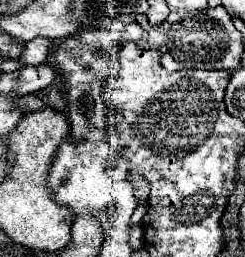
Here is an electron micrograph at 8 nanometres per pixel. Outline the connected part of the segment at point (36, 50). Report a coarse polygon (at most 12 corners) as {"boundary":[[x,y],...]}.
{"boundary":[[35,38],[19,58],[25,66],[39,66],[51,54],[51,40]]}

